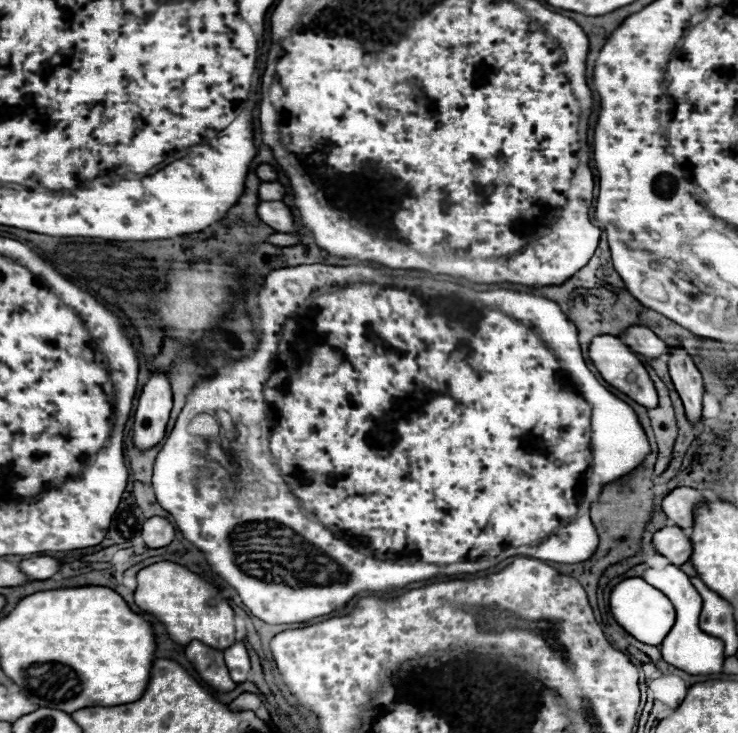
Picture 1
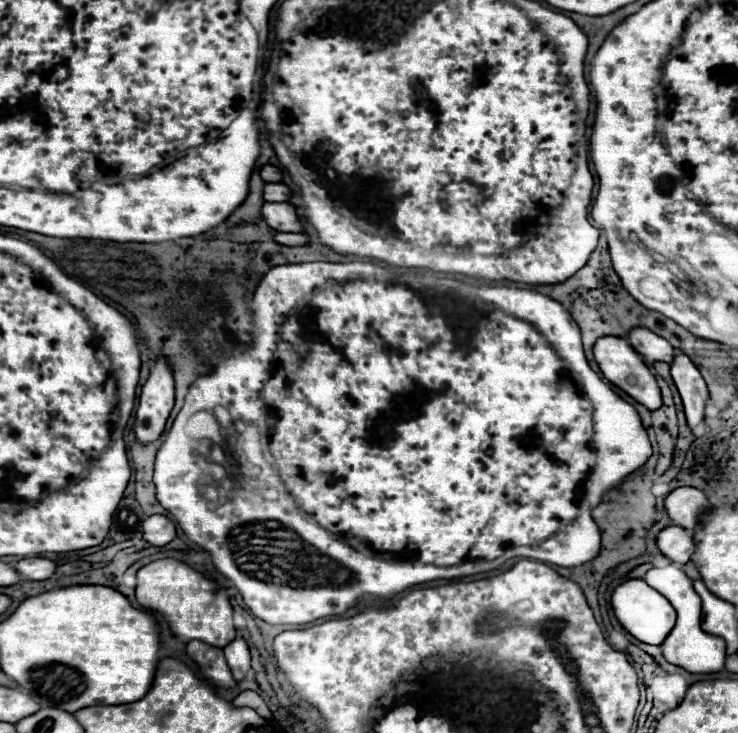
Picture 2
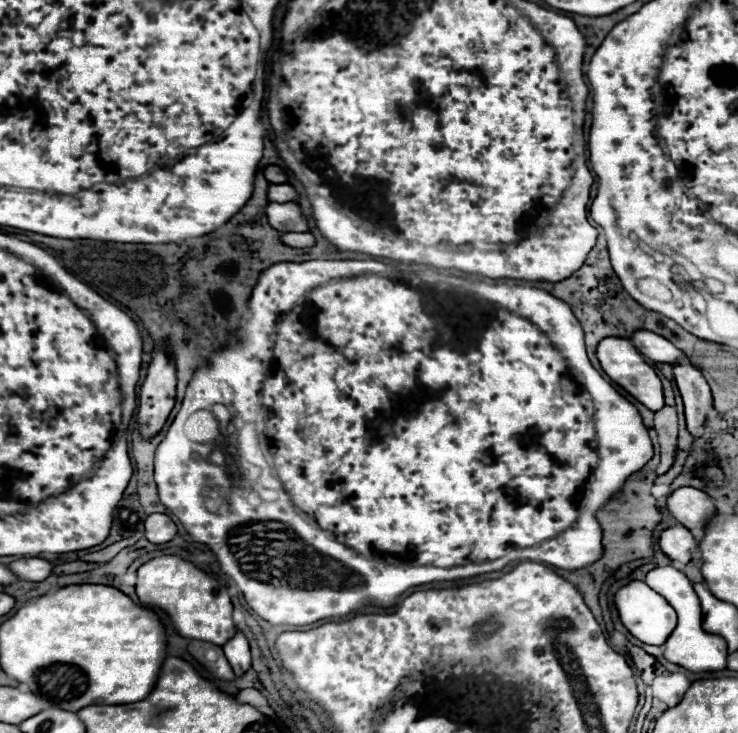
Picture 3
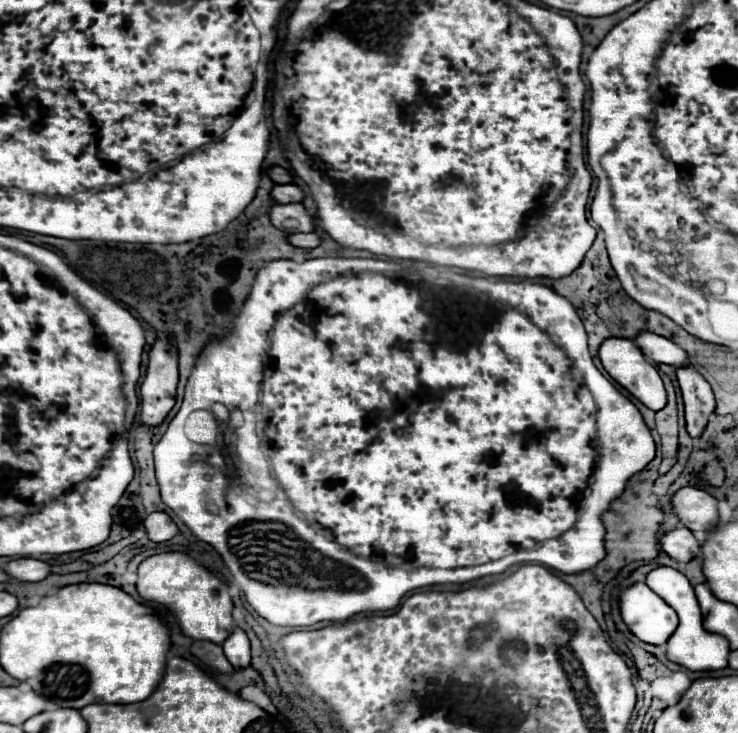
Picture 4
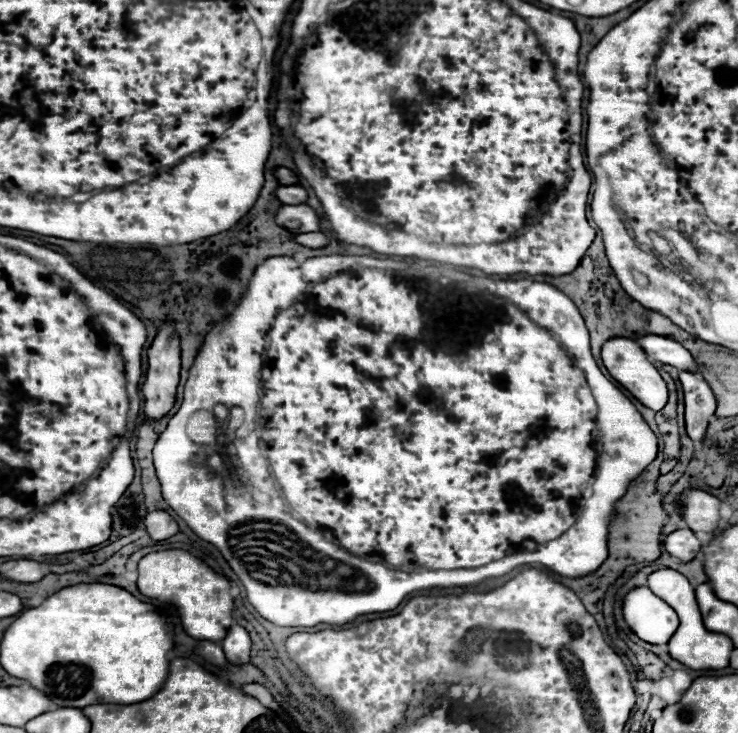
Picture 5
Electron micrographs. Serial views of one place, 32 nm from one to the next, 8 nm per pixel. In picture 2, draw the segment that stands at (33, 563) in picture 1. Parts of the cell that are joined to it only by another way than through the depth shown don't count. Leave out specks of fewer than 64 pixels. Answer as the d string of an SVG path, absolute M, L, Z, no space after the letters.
M26 558L26 560L20 560L12 566L24 580L34 580L34 582L50 578L56 570L56 564L48 558Z

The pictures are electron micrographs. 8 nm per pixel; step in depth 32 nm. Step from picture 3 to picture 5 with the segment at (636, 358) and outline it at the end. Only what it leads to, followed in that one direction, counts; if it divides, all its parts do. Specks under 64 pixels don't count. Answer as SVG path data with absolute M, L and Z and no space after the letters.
M622 336L620 338L614 338L614 340L606 340L606 344L602 346L602 360L604 360L604 366L608 368L610 376L616 382L620 382L646 408L652 408L652 410L658 412L658 408L664 408L666 406L666 400L668 400L666 382L658 374L658 370L654 368L654 364L646 358L646 352L642 350L642 346L636 340L622 338Z

